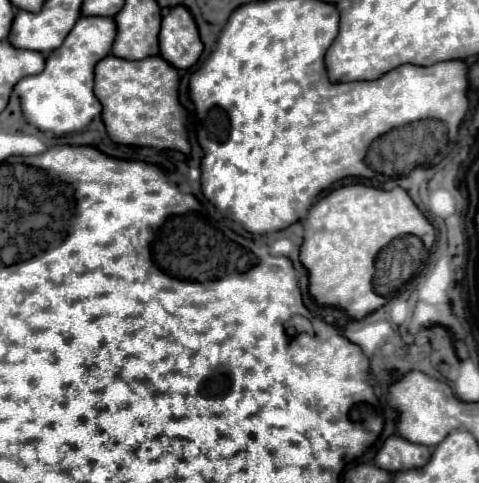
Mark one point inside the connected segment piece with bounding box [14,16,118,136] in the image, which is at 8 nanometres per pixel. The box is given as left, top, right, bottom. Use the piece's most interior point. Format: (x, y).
(61, 98)

